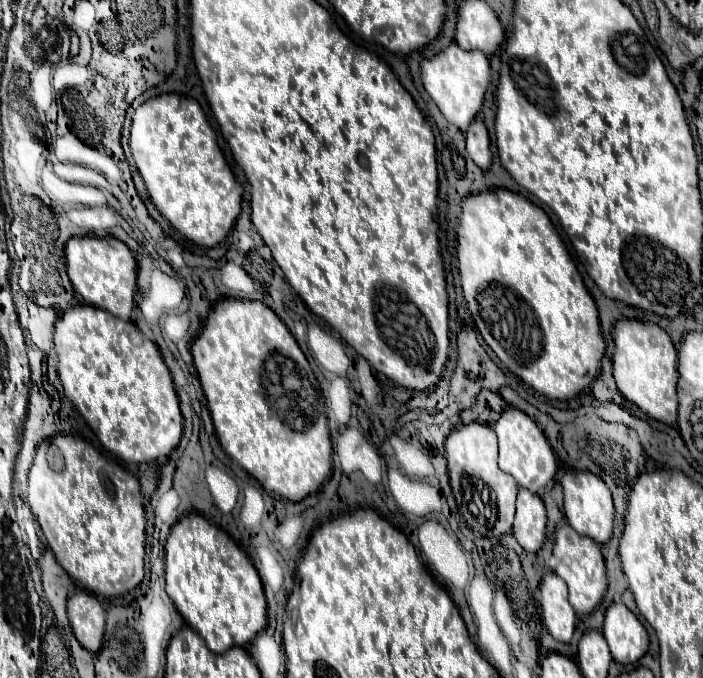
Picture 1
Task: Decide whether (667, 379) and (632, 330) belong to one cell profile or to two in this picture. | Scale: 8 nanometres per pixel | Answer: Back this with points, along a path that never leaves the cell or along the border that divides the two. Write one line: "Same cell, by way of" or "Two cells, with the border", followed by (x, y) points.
Same cell, by way of (650, 353)

